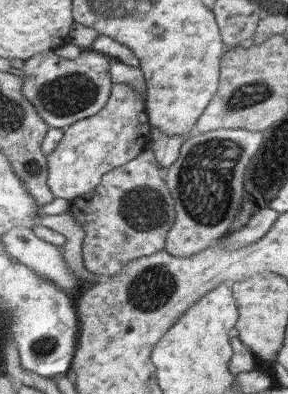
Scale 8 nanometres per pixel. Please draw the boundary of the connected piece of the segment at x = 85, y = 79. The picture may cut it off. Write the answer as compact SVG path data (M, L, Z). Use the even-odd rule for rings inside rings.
M81 50L78 58L67 60L51 51L40 53L31 59L23 60L23 97L29 99L38 109L50 128L66 129L77 121L95 116L105 106L111 87L110 73L105 77L107 59L95 50Z

